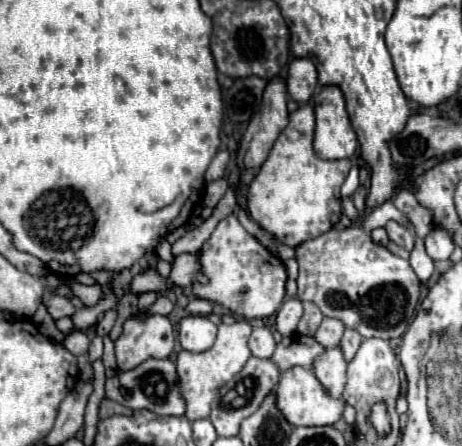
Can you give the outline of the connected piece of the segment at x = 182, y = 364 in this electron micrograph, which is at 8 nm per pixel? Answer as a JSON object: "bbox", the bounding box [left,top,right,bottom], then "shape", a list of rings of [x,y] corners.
{"bbox":[175,321,253,421],"shape":[[[235,321],[233,325],[219,325],[217,341],[211,349],[207,349],[203,353],[181,351],[177,355],[175,363],[177,363],[177,375],[179,375],[179,389],[181,389],[181,397],[185,401],[185,417],[189,421],[209,417],[209,405],[211,405],[215,393],[219,391],[219,387],[223,383],[231,381],[231,377],[243,369],[243,365],[251,357],[251,351],[247,347],[251,329],[253,327],[247,321]]]}

